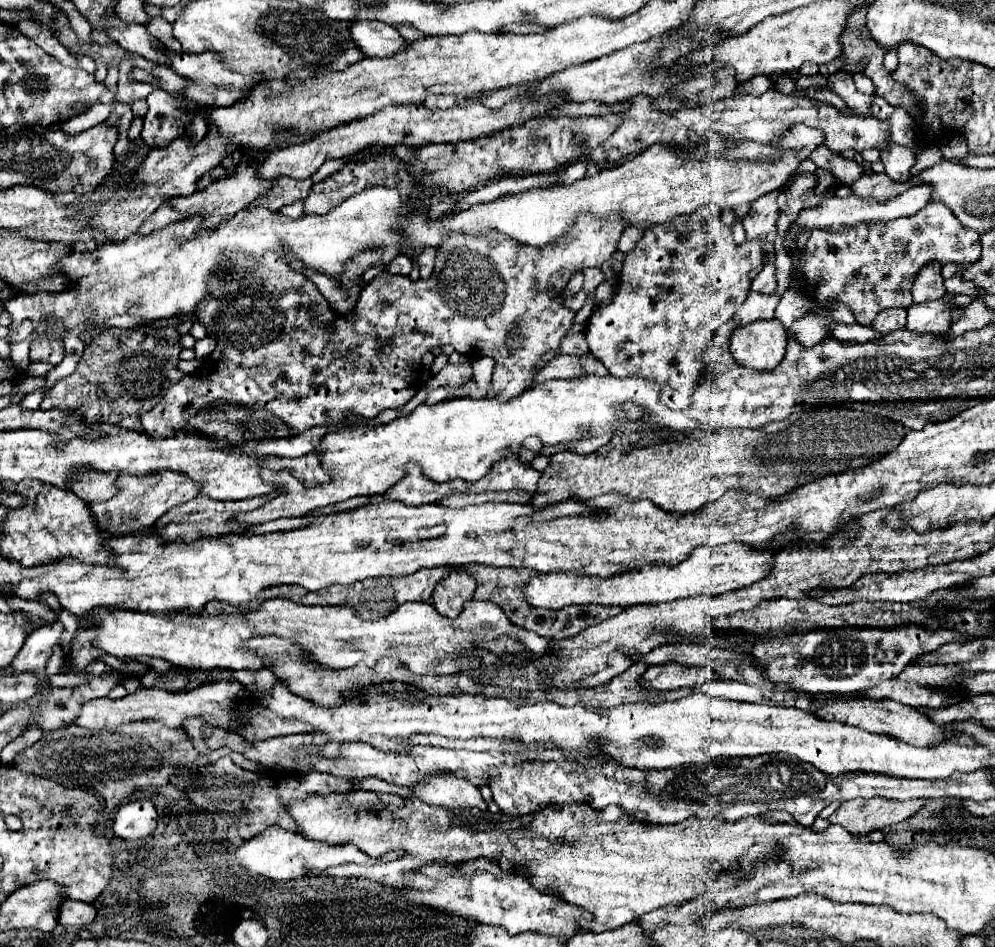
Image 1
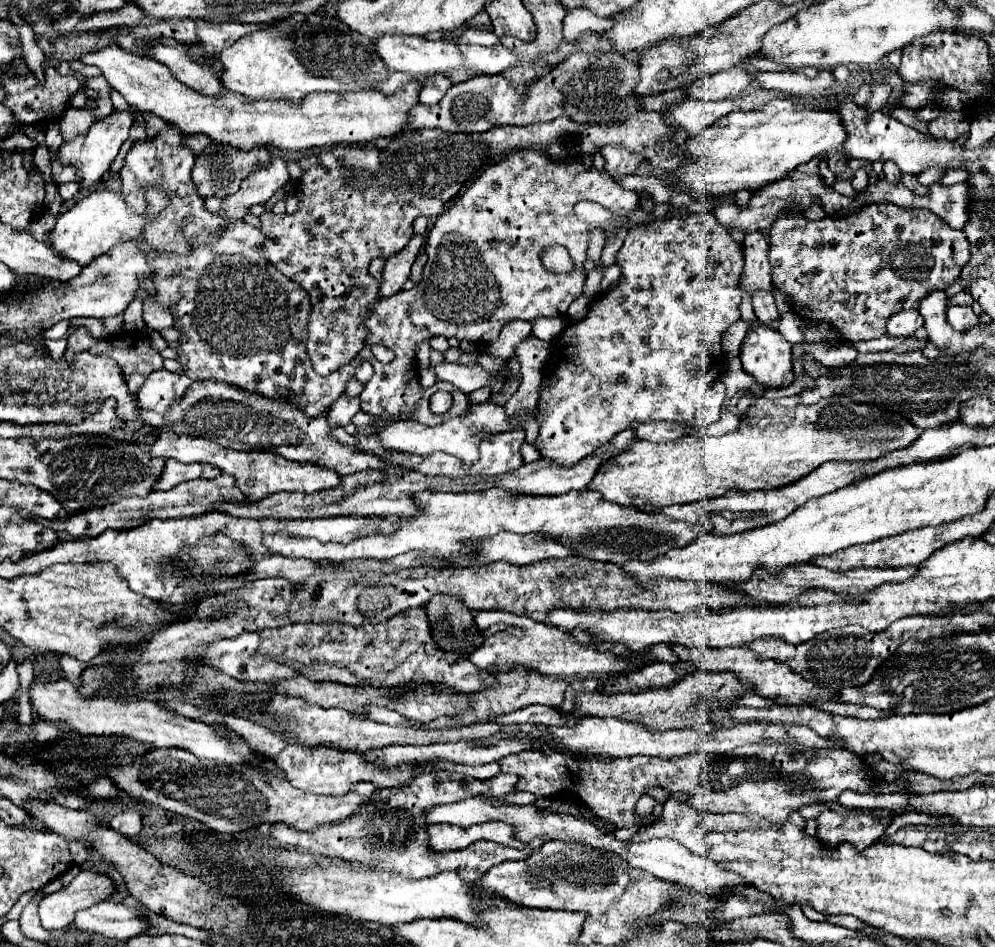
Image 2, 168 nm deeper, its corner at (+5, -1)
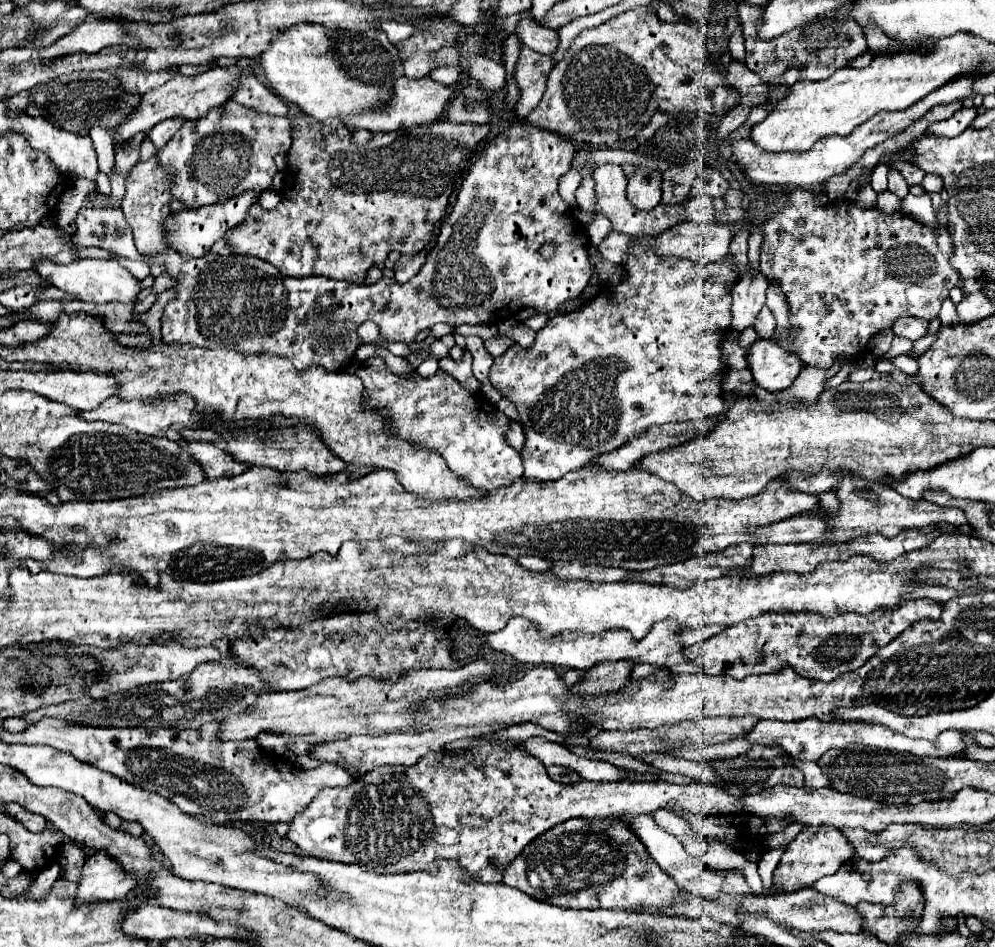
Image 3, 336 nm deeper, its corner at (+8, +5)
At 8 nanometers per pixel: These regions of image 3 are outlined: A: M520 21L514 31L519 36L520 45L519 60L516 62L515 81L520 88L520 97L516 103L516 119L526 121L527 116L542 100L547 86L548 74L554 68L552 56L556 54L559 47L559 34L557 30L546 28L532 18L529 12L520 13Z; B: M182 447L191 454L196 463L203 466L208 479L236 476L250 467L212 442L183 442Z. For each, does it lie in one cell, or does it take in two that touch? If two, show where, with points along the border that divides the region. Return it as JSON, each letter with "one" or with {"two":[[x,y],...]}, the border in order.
{"A":{"two":[[522,45],[527,45],[539,53],[551,56]]},"B":"one"}

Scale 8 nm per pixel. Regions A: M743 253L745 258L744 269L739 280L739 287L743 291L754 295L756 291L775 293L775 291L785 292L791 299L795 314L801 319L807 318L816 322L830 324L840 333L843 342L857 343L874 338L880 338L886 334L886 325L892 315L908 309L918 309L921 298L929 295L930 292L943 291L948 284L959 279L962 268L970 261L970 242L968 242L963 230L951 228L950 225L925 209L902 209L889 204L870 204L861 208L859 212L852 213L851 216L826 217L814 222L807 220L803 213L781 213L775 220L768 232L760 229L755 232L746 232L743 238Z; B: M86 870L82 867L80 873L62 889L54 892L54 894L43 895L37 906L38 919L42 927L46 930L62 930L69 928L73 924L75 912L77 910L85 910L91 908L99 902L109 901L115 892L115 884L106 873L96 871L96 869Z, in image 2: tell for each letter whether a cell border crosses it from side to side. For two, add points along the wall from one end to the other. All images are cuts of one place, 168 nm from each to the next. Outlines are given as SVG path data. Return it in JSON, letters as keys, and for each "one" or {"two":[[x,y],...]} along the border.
{"A":{"two":[[767,232],[768,259],[771,280],[775,290]]},"B":"one"}

